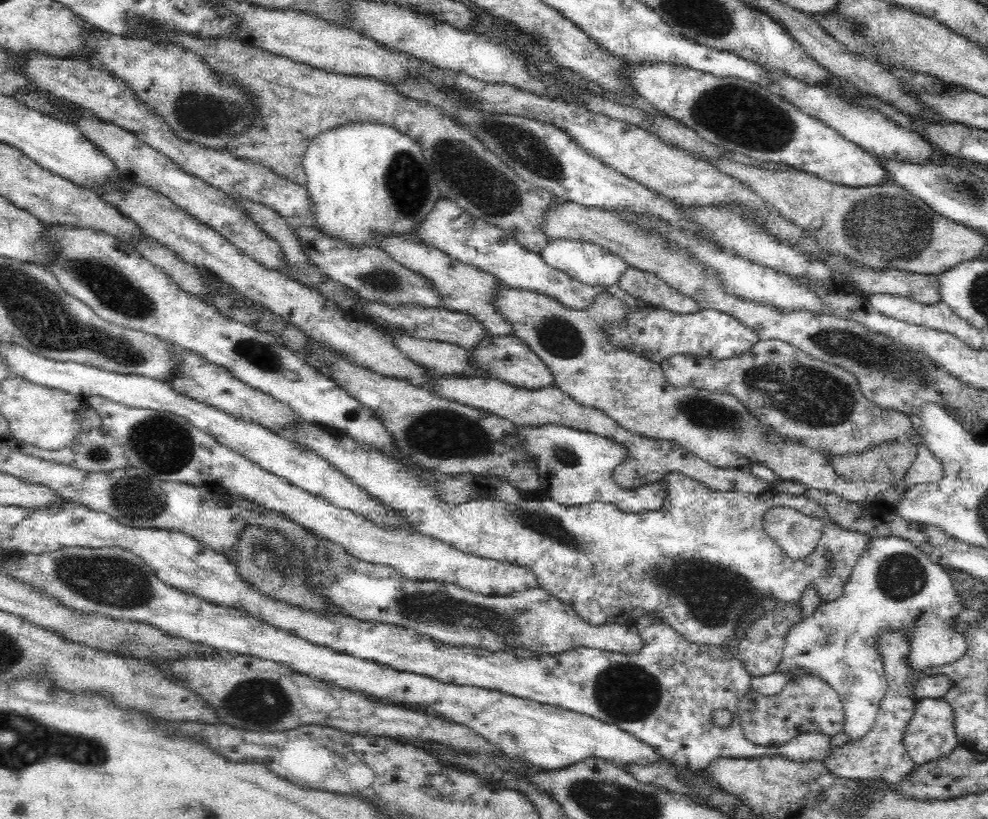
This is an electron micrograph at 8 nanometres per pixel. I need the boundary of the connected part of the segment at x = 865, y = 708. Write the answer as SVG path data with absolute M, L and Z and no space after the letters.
M868 535L867 547L851 570L851 578L844 584L843 590L840 598L823 602L810 616L790 629L777 672L790 671L795 667L804 668L812 672L814 677L820 677L828 683L841 698L845 711L843 731L850 736L850 742L854 742L870 732L879 712L880 701L887 693L884 663L877 650L877 641L882 633L888 633L889 630L892 633L908 632L911 650L907 660L910 660L910 668L915 671L960 660L967 651L967 642L962 634L947 626L948 620L964 608L964 604L960 604L960 596L956 596L956 588L952 587L948 572L944 572L940 564L928 558L909 540L897 536Z

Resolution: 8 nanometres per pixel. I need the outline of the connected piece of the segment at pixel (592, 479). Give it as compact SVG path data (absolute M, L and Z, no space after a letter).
M548 424L542 427L520 427L520 425L516 425L516 429L519 430L519 441L522 442L524 450L531 456L531 461L535 462L535 465L538 466L539 470L539 480L543 483L543 490L548 494L548 499L555 501L557 504L567 505L568 507L576 507L584 504L598 503L598 502L606 502L610 504L614 504L618 509L627 512L628 514L640 514L640 512L656 512L662 509L663 501L667 496L667 483L664 481L656 481L649 485L642 485L639 488L634 489L622 489L618 487L615 483L614 479L612 479L613 471L616 466L620 465L624 458L626 458L626 450L625 448L617 444L615 441L607 440L602 436L596 436L591 434L590 432L581 432L580 430L572 429L569 427L563 427L560 425Z

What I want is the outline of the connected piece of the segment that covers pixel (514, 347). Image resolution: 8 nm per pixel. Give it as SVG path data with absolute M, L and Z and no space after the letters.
M513 334L504 336L487 336L478 346L470 348L471 360L481 371L490 373L492 379L500 379L518 388L534 390L534 388L552 387L554 377L551 369L539 359L527 344L516 338Z

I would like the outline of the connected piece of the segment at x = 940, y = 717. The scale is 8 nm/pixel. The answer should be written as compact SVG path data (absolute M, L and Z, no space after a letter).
M943 698L921 699L912 703L913 718L909 721L902 737L908 756L916 766L948 756L960 741L955 733L955 712Z

